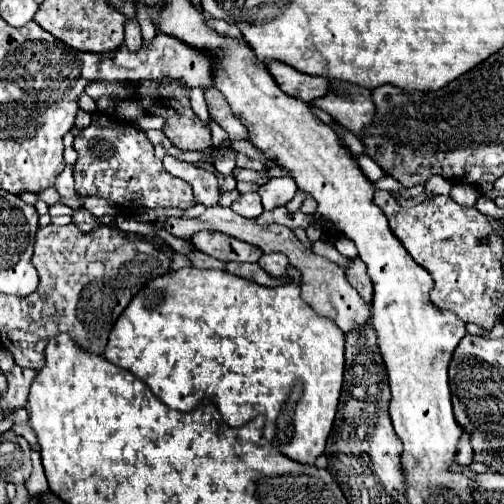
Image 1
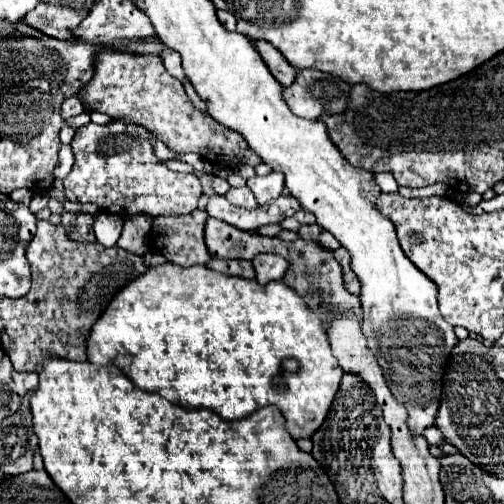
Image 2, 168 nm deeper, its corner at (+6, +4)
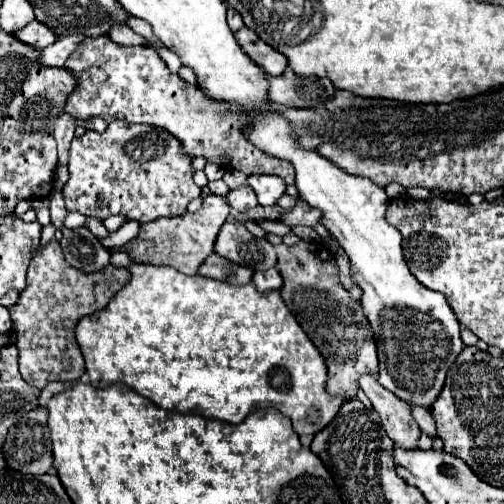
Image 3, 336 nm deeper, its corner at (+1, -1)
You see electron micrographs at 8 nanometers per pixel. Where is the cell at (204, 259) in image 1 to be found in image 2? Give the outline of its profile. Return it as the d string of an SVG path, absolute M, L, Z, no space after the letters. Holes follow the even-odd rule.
M194 210L186 216L160 216L154 218L150 244L166 256L168 262L178 266L194 266L210 262L210 252L204 244L204 222L208 214Z

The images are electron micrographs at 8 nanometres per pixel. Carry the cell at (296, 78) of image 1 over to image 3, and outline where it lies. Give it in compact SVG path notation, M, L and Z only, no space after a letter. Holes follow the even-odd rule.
M241 27L235 33L235 39L239 43L239 47L247 53L247 57L257 63L265 73L269 75L281 75L283 69L287 67L287 59L275 51L273 47L269 47L265 41L261 41L255 31L251 31L249 27Z

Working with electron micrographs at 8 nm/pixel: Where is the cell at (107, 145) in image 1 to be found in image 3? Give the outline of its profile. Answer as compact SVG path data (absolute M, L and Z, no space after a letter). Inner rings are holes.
M111 121L105 133L87 131L71 141L69 181L63 187L67 211L79 211L99 221L111 215L125 215L131 221L147 223L157 217L175 217L187 211L187 203L201 195L193 183L193 157L183 151L179 139L153 125L129 125Z

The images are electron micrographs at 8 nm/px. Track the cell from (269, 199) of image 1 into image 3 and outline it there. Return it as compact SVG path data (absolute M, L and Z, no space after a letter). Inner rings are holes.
M251 175L247 183L255 189L259 205L269 207L285 193L285 181L277 175Z

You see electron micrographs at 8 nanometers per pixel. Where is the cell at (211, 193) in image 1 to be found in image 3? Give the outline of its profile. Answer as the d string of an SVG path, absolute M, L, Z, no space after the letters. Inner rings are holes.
M301 201L287 215L283 215L281 221L289 227L293 227L293 225L315 225L315 223L319 223L321 217L323 217L323 213L319 209L307 207L307 203Z

